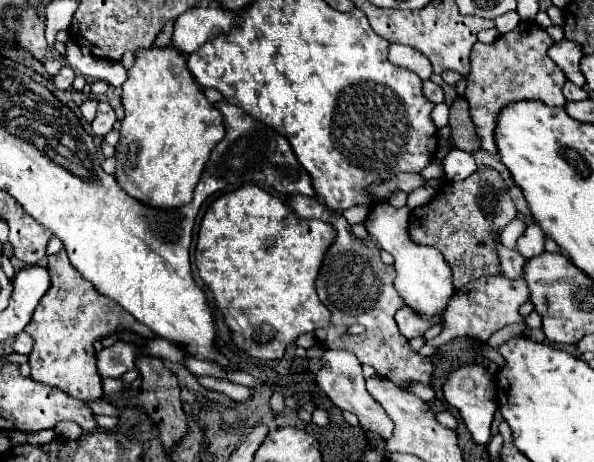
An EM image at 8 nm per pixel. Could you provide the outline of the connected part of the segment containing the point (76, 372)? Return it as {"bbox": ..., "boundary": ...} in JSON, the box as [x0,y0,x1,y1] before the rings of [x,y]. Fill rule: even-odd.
{"bbox":[26,250,156,402],"boundary":[[[64,250],[48,256],[48,272],[52,286],[42,296],[30,324],[26,326],[26,332],[34,340],[34,348],[28,354],[32,378],[56,386],[72,398],[84,402],[98,400],[102,398],[102,376],[98,374],[96,352],[92,344],[122,330],[136,330],[136,334],[150,340],[156,338],[156,334],[124,312],[120,304],[100,296],[92,284],[88,284],[88,280],[84,280],[80,272],[72,268],[68,256],[64,256]]]}

